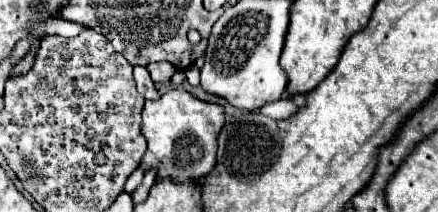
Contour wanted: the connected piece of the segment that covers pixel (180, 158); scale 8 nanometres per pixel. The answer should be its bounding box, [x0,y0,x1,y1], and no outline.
[141,88,223,180]

